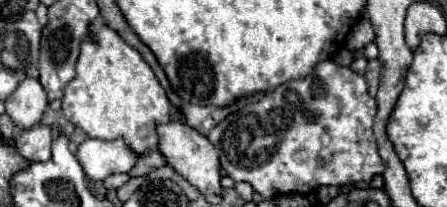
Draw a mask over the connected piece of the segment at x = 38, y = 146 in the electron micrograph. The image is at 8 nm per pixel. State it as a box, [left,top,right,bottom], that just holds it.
[16,124,54,162]

